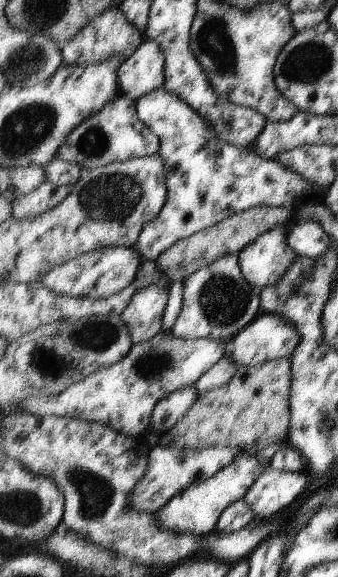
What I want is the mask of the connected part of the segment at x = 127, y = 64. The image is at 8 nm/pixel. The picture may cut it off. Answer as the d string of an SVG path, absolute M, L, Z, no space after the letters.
M148 40L133 57L124 60L119 72L122 93L131 99L139 101L164 87L165 53L159 42Z

